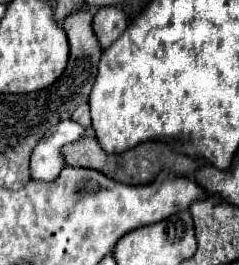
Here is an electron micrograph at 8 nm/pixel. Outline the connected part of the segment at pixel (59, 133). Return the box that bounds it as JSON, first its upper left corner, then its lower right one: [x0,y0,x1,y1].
[31,119,85,181]

